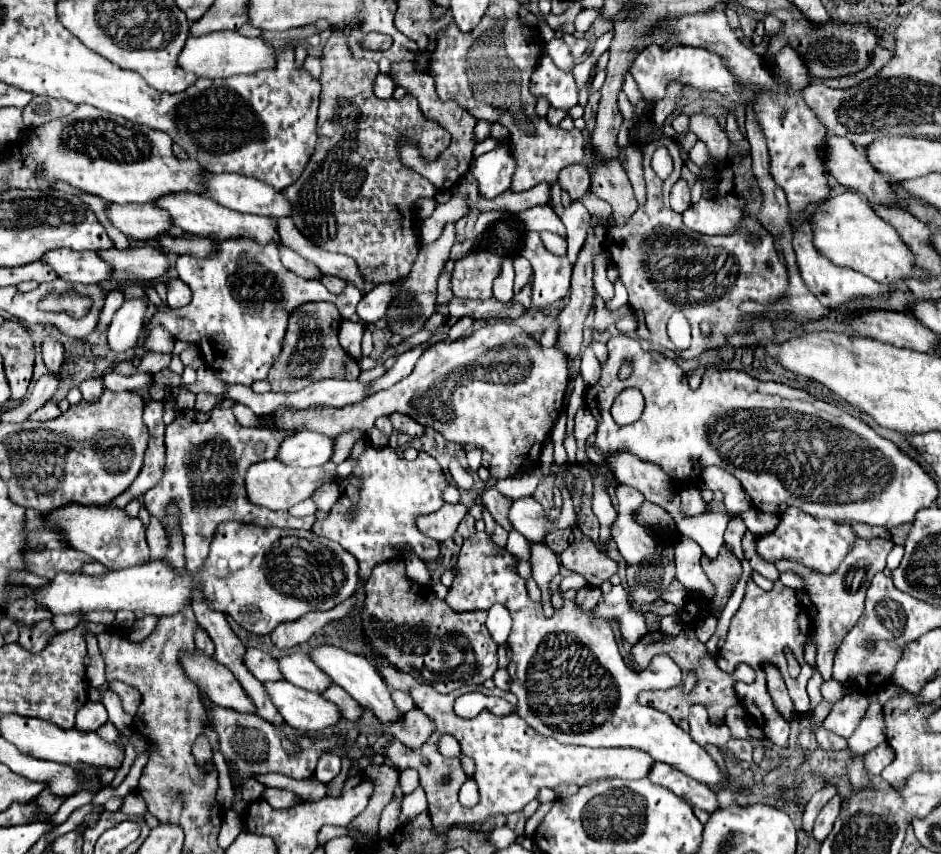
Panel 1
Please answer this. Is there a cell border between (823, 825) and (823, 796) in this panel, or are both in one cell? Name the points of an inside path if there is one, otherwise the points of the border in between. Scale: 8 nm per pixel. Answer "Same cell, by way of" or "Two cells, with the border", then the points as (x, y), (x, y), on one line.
Two cells, with the border (811, 834), (815, 820), (823, 806), (835, 794), (838, 794)

